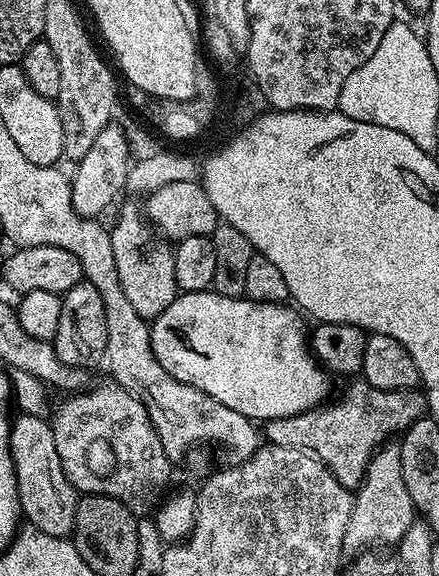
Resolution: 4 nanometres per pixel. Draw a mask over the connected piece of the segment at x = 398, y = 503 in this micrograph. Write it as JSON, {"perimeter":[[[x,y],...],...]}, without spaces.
{"perimeter":[[[384,445],[372,455],[363,479],[353,495],[351,516],[345,533],[343,550],[347,553],[362,553],[368,549],[387,549],[397,545],[409,529],[417,522],[417,512],[401,474],[401,449],[398,445]]]}

